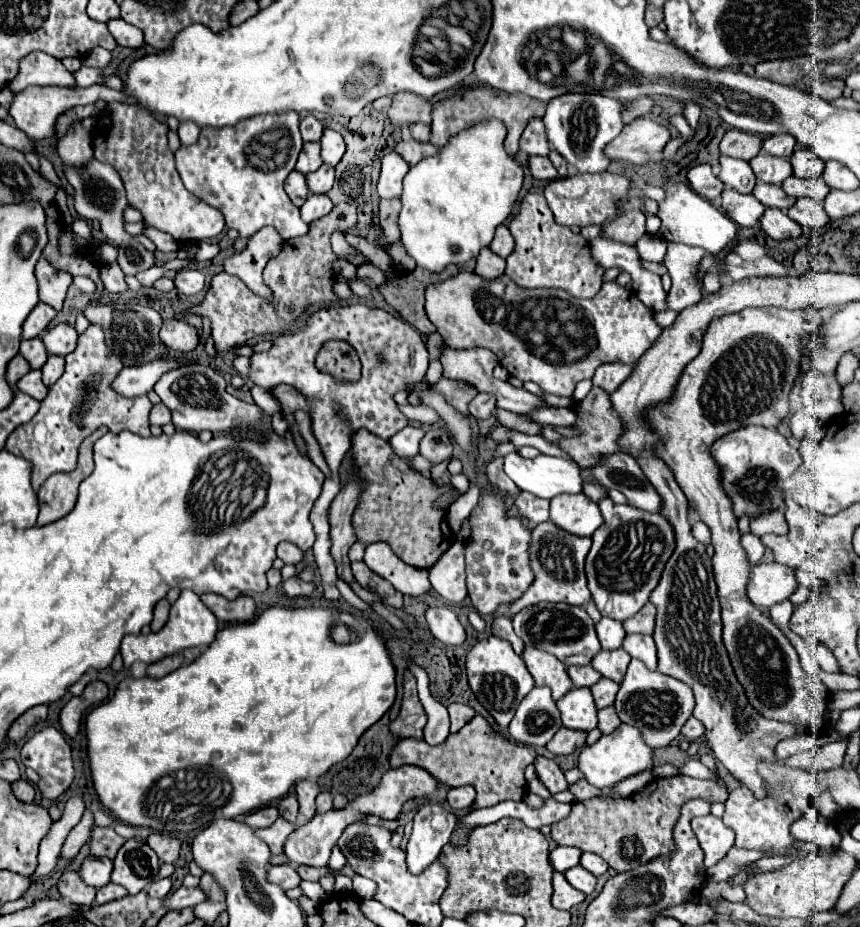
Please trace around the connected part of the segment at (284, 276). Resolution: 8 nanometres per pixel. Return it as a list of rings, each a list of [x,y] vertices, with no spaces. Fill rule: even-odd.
[[[341,202],[327,216],[313,222],[311,230],[305,236],[287,240],[281,252],[275,258],[271,258],[263,270],[263,282],[273,292],[271,302],[249,290],[237,276],[229,276],[225,272],[217,274],[211,280],[205,300],[199,304],[201,314],[211,320],[217,352],[229,352],[255,336],[287,332],[289,326],[303,314],[307,306],[335,302],[337,296],[331,290],[335,278],[335,274],[331,272],[331,262],[335,262],[337,258],[331,250],[329,238],[335,230],[349,230],[355,224],[357,224],[357,208]]]

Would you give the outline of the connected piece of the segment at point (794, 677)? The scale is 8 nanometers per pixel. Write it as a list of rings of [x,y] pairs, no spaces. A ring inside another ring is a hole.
[[[745,308],[735,314],[727,314],[721,318],[715,318],[705,336],[703,336],[703,348],[695,360],[691,360],[685,370],[681,372],[673,396],[663,402],[655,404],[645,412],[645,418],[649,420],[649,426],[659,436],[659,442],[653,446],[653,452],[669,464],[673,470],[681,490],[689,498],[689,508],[695,516],[699,516],[701,522],[705,522],[711,528],[713,534],[713,572],[719,588],[719,602],[721,602],[721,618],[723,618],[723,640],[725,648],[729,652],[729,658],[733,660],[733,670],[737,672],[737,678],[741,680],[749,702],[757,712],[761,712],[765,718],[775,718],[781,722],[793,722],[799,726],[801,732],[815,732],[815,726],[819,724],[819,716],[825,712],[829,702],[829,690],[821,680],[811,678],[799,662],[799,656],[791,642],[783,636],[783,632],[767,620],[755,604],[747,598],[747,580],[749,580],[749,560],[741,548],[741,534],[737,528],[737,516],[733,512],[731,498],[723,490],[721,482],[721,468],[717,468],[717,462],[711,456],[711,446],[717,438],[735,432],[739,428],[745,428],[747,424],[757,424],[765,428],[775,428],[783,418],[789,414],[789,400],[787,390],[791,390],[797,374],[799,374],[799,362],[801,362],[801,346],[797,340],[803,334],[817,332],[821,324],[819,312],[813,308],[803,310],[785,310],[785,308]]]

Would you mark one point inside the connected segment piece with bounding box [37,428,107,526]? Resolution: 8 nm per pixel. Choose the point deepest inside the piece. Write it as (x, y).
(57, 496)

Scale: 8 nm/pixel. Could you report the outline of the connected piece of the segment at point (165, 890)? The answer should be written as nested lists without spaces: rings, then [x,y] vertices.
[[[163,878],[163,880],[155,880],[149,888],[147,888],[147,894],[149,898],[165,898],[171,890],[171,880],[169,878]]]

